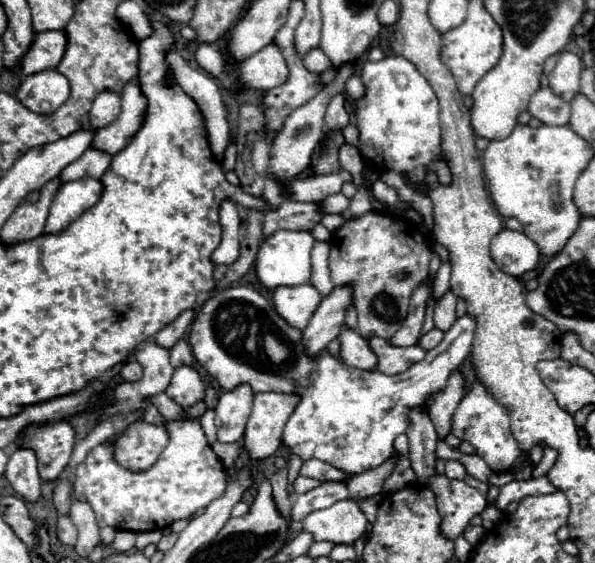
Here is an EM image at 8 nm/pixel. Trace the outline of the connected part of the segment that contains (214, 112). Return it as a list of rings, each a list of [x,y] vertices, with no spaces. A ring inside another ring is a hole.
[[[176,49],[166,53],[166,63],[172,67],[176,83],[186,95],[190,95],[200,107],[206,119],[208,141],[216,157],[224,157],[224,149],[230,143],[230,127],[226,119],[226,107],[214,79],[194,67],[190,67]]]

